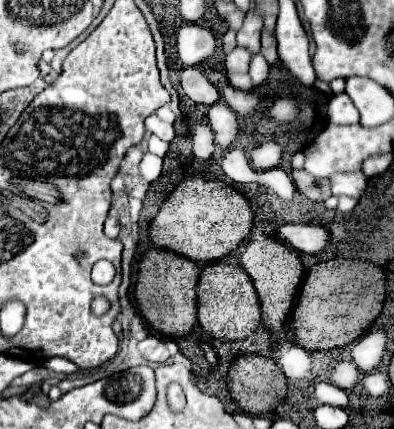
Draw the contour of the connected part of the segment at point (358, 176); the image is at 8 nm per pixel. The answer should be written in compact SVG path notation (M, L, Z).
M353 171L353 173L335 173L331 179L331 189L333 195L347 195L347 197L355 197L359 199L359 195L365 189L365 175L361 171Z

